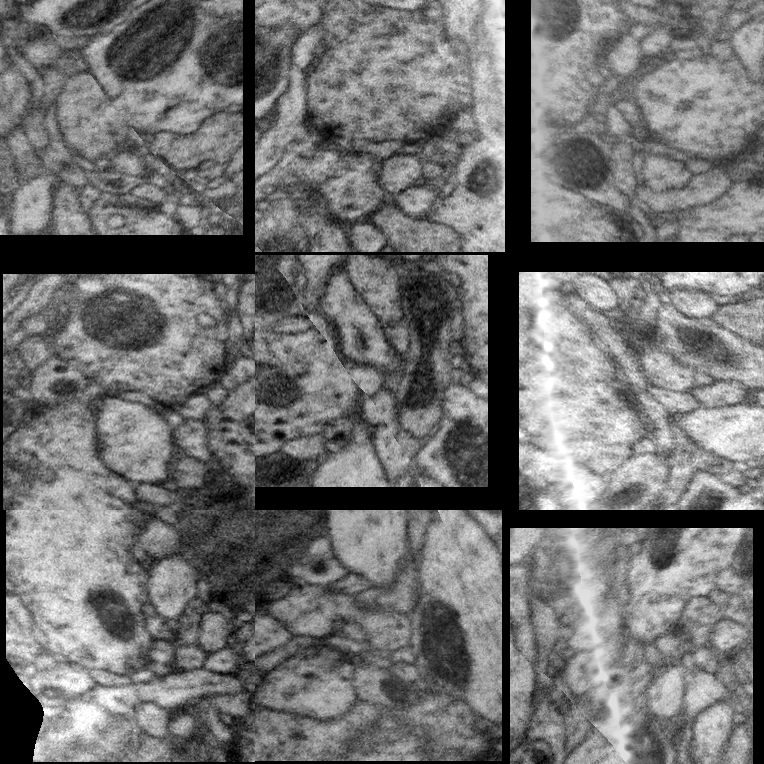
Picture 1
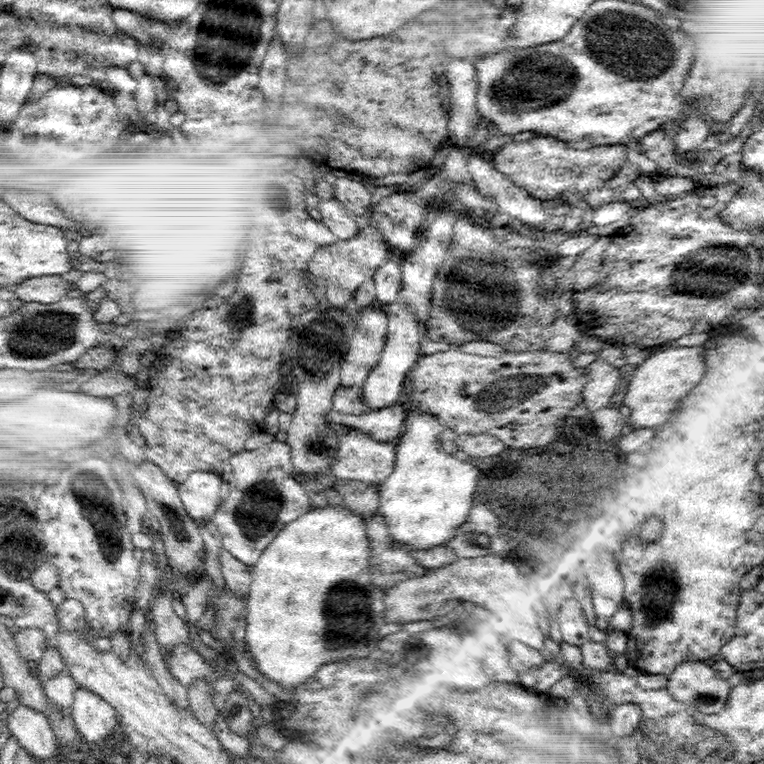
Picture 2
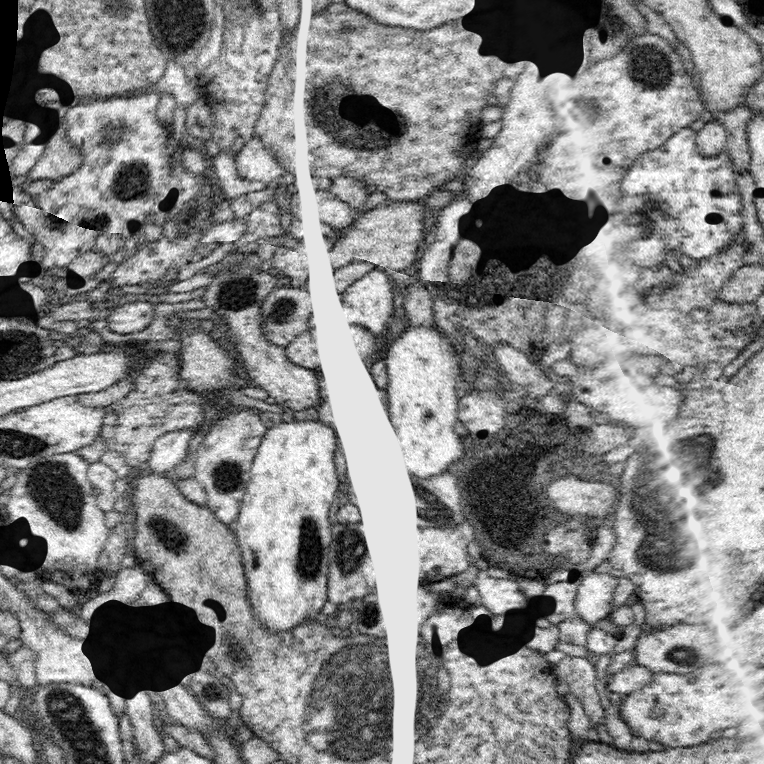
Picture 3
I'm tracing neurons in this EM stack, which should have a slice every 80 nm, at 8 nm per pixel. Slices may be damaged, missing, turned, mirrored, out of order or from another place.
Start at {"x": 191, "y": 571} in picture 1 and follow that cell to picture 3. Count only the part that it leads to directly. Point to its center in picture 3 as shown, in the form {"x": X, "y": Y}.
{"x": 595, "y": 590}

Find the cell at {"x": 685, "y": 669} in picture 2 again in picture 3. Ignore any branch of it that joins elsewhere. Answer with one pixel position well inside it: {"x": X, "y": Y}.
{"x": 681, "y": 649}

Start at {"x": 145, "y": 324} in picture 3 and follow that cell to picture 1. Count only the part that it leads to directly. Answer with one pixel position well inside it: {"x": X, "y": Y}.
{"x": 596, "y": 292}

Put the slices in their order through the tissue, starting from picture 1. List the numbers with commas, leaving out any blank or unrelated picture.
1, 2, 3

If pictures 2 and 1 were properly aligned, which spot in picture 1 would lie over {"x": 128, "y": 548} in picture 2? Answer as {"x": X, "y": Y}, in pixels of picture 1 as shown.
{"x": 643, "y": 547}

